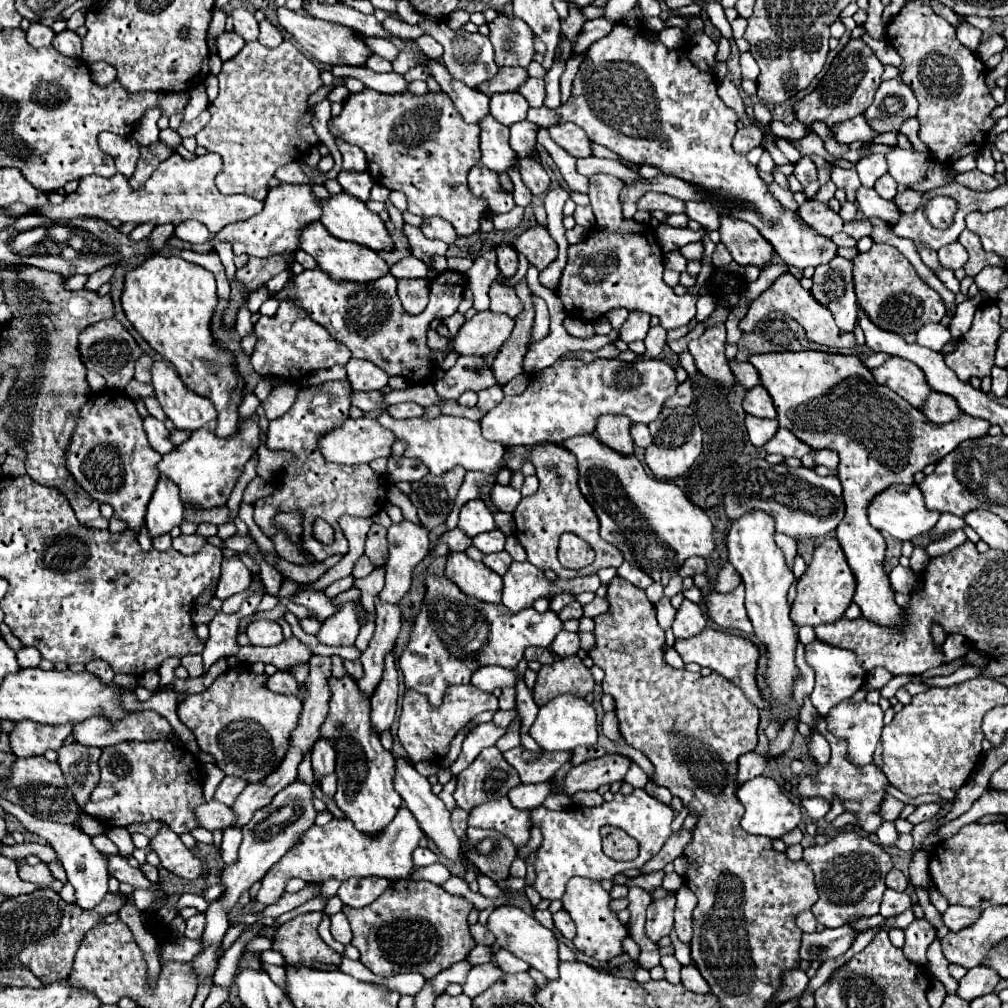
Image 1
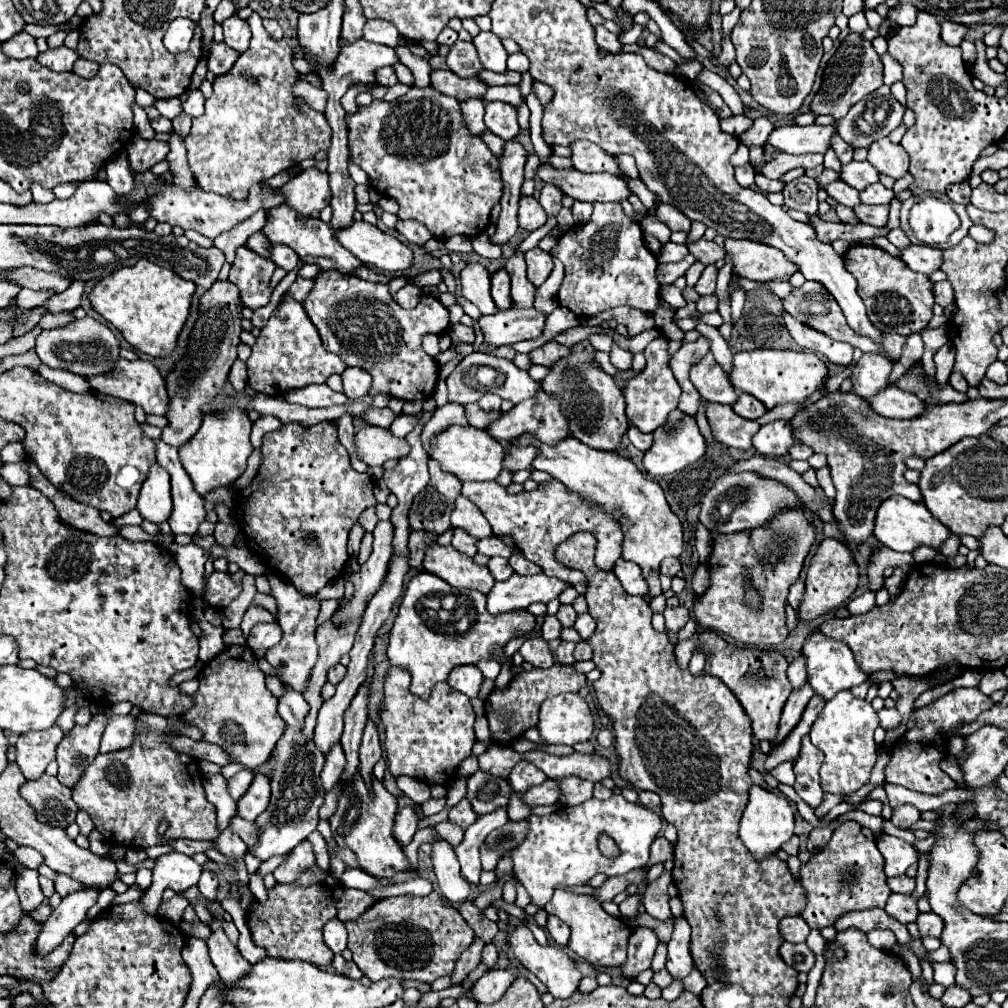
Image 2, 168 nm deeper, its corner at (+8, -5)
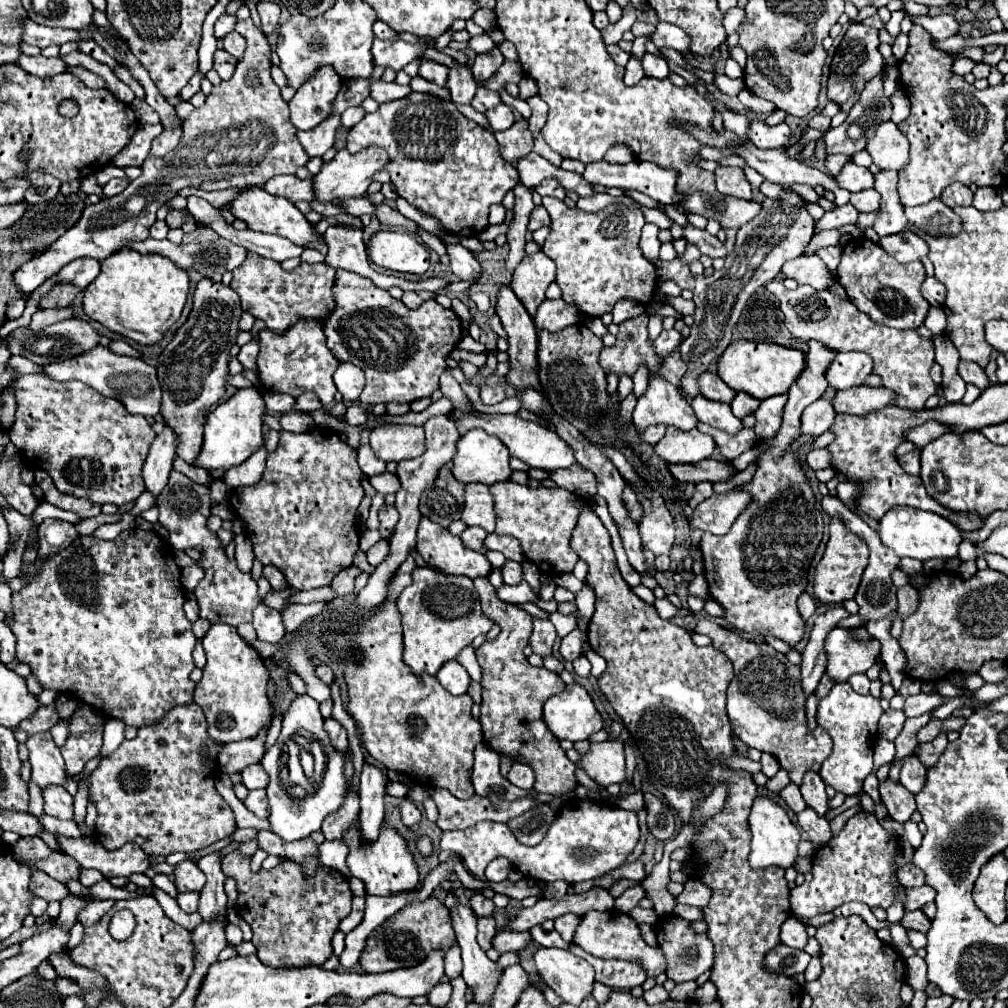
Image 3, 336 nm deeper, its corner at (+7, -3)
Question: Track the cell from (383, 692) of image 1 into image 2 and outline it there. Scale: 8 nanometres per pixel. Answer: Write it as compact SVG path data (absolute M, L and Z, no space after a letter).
M372 720L366 722L364 728L364 736L362 736L362 744L360 744L360 774L366 782L370 782L372 778L372 768L374 764L380 760L380 738L378 738L378 730L376 724Z

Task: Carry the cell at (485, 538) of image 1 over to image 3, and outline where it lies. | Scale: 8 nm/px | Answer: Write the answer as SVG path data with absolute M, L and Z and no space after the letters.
M489 534L485 538L485 546L489 550L497 550L497 552L503 552L509 560L515 560L515 562L523 562L525 556L521 552L521 542L513 536L499 536L499 534Z

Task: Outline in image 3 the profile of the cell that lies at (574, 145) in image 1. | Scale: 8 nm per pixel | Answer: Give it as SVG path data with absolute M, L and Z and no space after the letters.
M605 160L601 162L593 162L587 164L583 178L591 184L603 184L603 186L617 186L617 188L631 188L631 190L639 190L647 196L651 196L653 200L661 202L661 204L673 204L679 206L683 202L683 192L677 190L677 170L669 170L669 168L661 168L657 164L651 162L641 162L641 160L633 160L629 164L607 164Z

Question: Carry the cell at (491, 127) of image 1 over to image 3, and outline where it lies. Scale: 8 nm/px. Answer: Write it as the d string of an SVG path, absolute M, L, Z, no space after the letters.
M459 64L457 68L449 68L449 76L447 76L447 88L451 92L453 102L457 104L469 104L475 96L477 84L471 76L471 68L465 64Z

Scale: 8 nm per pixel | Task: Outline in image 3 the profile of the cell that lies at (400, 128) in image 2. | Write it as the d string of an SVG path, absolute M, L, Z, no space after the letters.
M413 92L403 100L381 104L373 114L365 114L365 118L349 132L347 150L359 152L367 146L381 146L391 156L391 164L387 164L385 170L391 174L391 182L395 184L399 196L411 206L437 218L447 232L459 238L479 236L489 226L489 206L501 204L505 194L519 184L517 170L501 158L493 132L475 124L473 120L467 120L463 114L459 114L453 102L435 98L431 94Z

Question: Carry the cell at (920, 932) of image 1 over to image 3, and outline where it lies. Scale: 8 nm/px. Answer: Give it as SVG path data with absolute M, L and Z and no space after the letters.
M905 910L903 918L899 920L899 924L905 928L905 930L919 930L919 932L927 932L929 926L931 926L931 920L921 912L921 910L915 910L915 912L909 912Z

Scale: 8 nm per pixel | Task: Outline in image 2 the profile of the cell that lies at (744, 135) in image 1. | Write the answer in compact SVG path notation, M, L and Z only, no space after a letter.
M756 118L754 124L742 132L738 138L744 146L764 146L764 142L768 140L768 134L774 130L772 122L768 118Z

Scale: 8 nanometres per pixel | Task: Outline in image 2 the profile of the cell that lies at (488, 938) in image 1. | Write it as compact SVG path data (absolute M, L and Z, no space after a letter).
M464 900L460 906L458 906L460 914L464 916L464 920L468 922L468 926L474 930L476 938L480 938L484 944L492 942L492 938L498 934L498 926L496 922L490 922L482 916L482 912L474 906L472 900Z

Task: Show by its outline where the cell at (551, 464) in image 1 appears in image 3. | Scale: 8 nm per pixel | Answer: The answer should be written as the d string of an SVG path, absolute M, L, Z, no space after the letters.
M497 482L491 486L497 512L497 534L515 536L525 552L525 558L537 564L541 574L559 576L571 572L579 556L571 550L571 534L581 512L581 500L577 494L563 488L529 488L513 482Z

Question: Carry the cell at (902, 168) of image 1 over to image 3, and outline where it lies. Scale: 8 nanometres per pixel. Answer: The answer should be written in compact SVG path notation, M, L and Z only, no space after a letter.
M891 120L877 126L865 150L881 170L901 170L909 162L909 142Z

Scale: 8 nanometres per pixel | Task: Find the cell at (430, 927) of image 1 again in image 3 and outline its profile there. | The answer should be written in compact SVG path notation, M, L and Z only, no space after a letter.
M429 896L423 902L413 902L405 906L395 916L391 916L385 922L385 926L379 926L377 932L369 936L359 962L365 972L373 972L373 974L391 972L397 968L415 966L423 962L431 950L435 948L447 950L449 944L453 946L453 942L455 942L455 932L451 928L449 910L435 896Z

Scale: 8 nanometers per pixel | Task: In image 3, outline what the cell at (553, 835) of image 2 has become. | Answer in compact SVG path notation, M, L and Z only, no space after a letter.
M571 798L561 806L559 816L551 824L543 842L533 848L521 844L507 824L497 822L481 822L465 830L443 832L439 848L459 852L463 856L465 868L469 868L469 872L477 878L483 876L487 864L493 858L503 856L519 872L523 872L525 878L533 878L539 882L565 880L569 884L575 884L583 880L595 880L597 876L603 876L621 866L625 858L633 852L637 842L639 842L639 822L633 812L613 808L607 804L597 806L593 802Z

